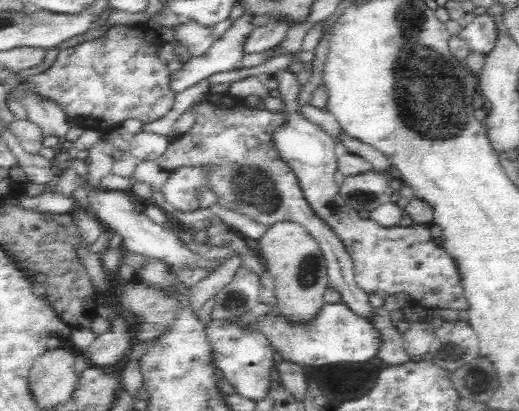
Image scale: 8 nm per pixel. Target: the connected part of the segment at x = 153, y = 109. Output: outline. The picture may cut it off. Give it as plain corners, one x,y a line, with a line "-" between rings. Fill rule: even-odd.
116,23
98,38
61,50
51,68
31,76
29,82
33,82
40,95
58,101
70,120
84,129
110,130
128,118
136,118
145,124
162,118
174,104
175,94
169,86
172,74
157,53
163,45
157,31
150,26

